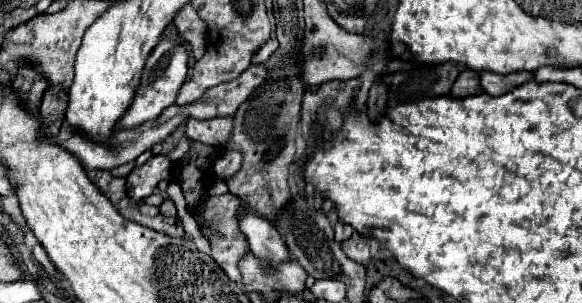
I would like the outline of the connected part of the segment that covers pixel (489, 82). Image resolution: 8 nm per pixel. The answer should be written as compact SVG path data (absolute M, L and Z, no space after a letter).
M481 72L481 86L491 96L501 96L511 92L515 86L533 78L531 72L511 72L511 74L495 74L495 72Z

